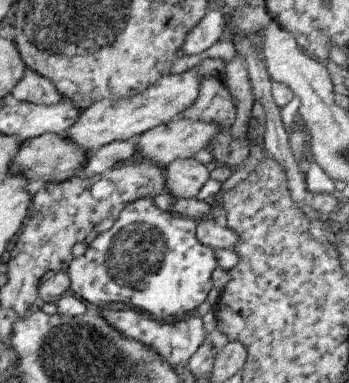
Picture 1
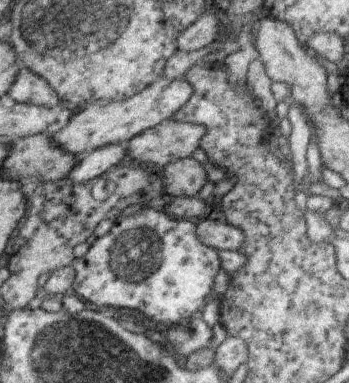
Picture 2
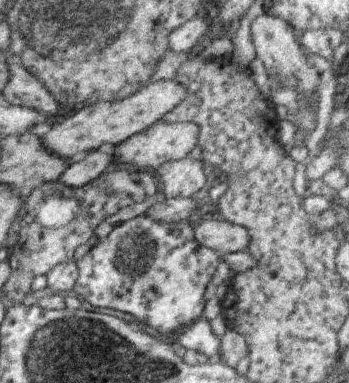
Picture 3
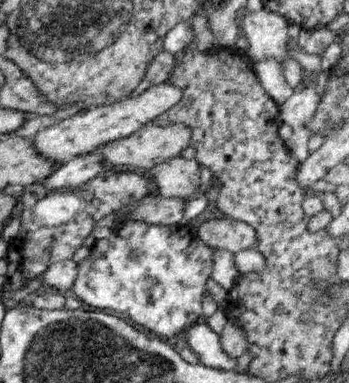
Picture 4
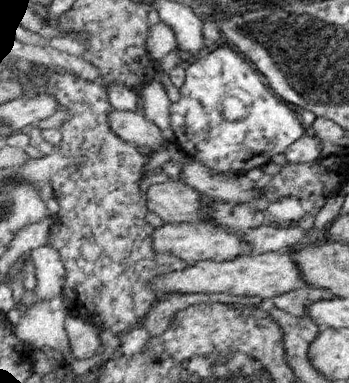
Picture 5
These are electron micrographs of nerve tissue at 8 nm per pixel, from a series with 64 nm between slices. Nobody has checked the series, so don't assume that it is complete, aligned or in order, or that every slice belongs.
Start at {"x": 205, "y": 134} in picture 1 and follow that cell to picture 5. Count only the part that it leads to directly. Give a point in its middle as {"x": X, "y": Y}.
{"x": 190, "y": 242}

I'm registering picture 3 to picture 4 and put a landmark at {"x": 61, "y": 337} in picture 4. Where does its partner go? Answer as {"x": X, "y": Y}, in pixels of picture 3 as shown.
{"x": 60, "y": 335}

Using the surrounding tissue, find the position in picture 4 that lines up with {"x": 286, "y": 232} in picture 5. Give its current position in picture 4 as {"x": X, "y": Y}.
{"x": 53, "y": 185}

